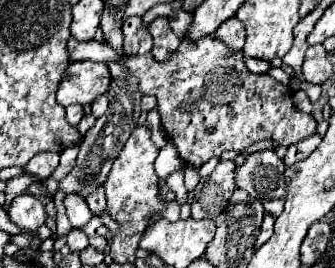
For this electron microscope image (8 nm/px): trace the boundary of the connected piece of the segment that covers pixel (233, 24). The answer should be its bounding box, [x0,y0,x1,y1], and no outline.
[215,17,245,51]

